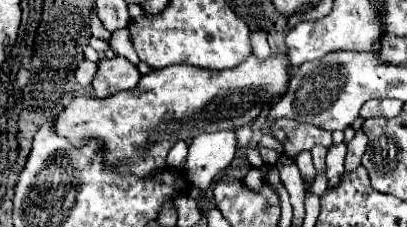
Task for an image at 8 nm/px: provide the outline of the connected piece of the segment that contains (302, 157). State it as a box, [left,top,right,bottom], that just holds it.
[296,151,314,177]

